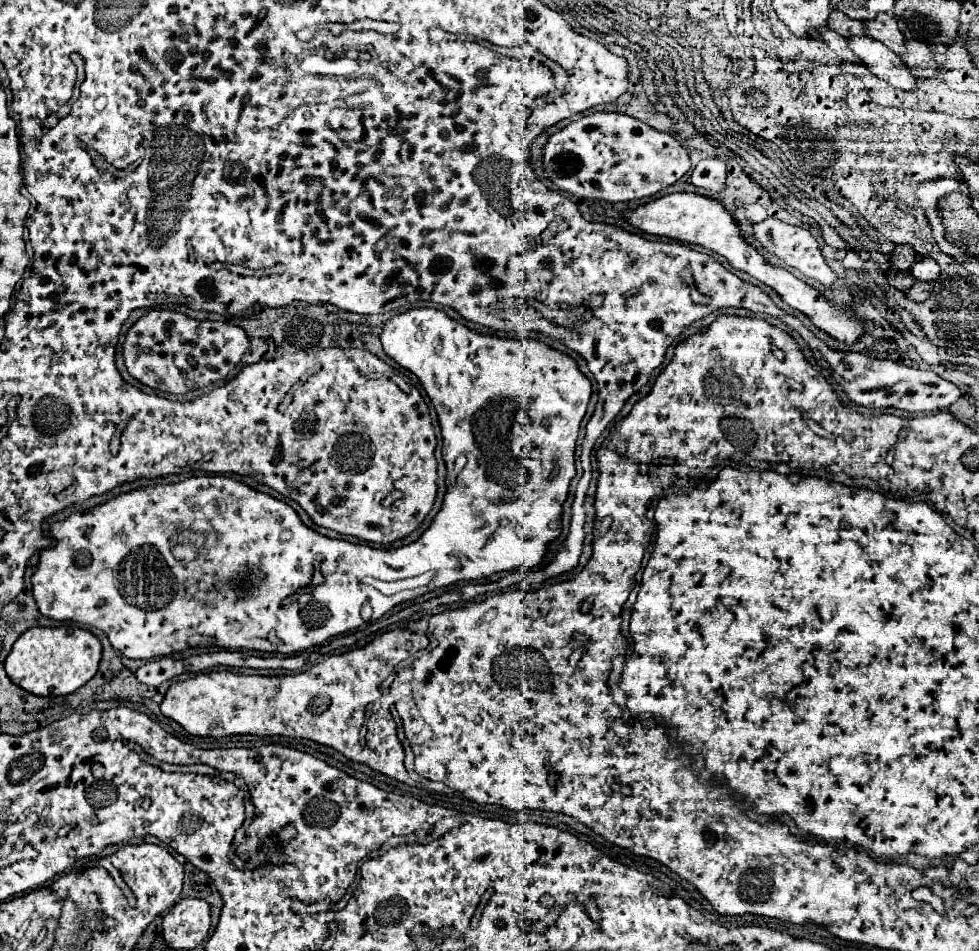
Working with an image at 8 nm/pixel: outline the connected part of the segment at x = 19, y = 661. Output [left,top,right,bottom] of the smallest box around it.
[4,627,102,695]

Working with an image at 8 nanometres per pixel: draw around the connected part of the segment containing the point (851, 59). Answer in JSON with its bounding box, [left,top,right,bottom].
[818,29,856,63]

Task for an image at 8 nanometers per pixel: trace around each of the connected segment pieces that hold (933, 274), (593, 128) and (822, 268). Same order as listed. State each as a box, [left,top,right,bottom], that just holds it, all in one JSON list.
[[908,257,940,281],[542,113,690,203],[752,217,830,275]]

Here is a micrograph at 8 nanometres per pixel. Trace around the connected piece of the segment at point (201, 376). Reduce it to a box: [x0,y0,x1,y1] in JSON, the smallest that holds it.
[122,309,248,395]

